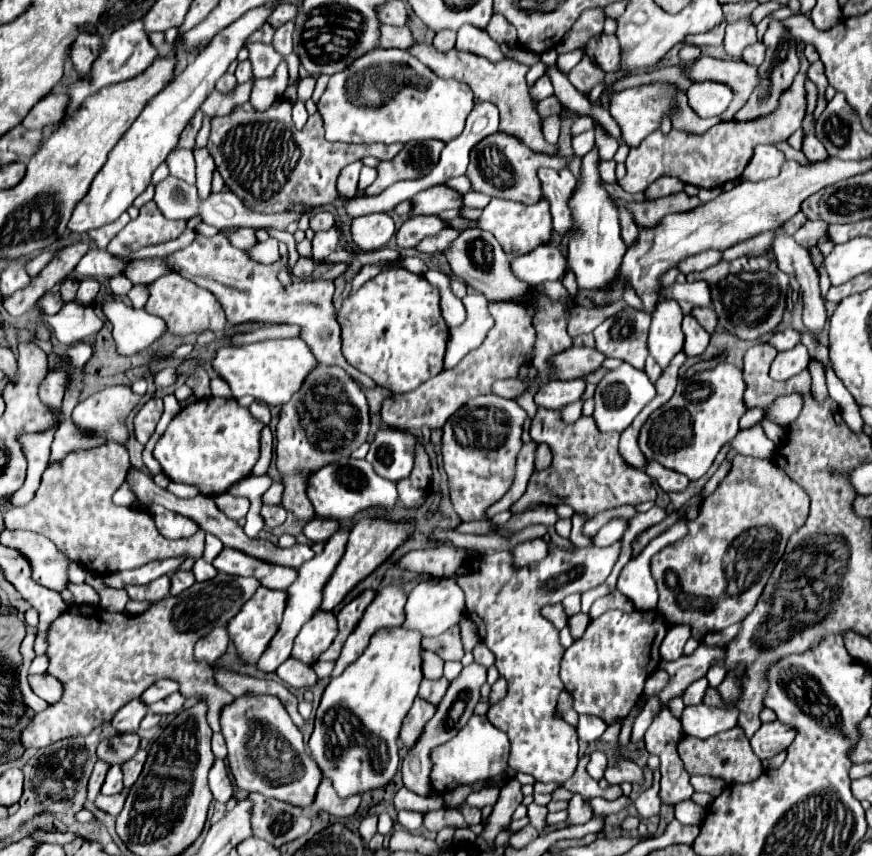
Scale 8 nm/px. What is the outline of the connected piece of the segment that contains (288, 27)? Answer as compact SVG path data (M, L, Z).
M292 20L276 30L272 46L278 50L278 54L286 56L286 54L292 52L292 32L294 32L294 22Z

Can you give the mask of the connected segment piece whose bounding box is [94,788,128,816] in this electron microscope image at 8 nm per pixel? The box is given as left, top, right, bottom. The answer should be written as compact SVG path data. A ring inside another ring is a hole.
M124 788L122 794L112 794L112 796L100 794L94 804L96 804L100 810L104 810L104 812L108 812L108 814L112 814L112 816L118 816L120 810L122 810L122 806L124 806L126 794L128 794L128 788Z

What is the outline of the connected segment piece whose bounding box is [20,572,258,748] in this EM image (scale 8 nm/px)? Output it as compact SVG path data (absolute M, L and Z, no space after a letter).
M218 574L208 582L196 582L174 598L164 598L144 614L112 614L100 606L70 606L58 616L46 634L50 660L48 674L62 682L62 698L36 714L24 728L20 740L24 748L46 748L70 736L88 736L94 728L110 722L114 714L138 698L156 680L170 678L180 684L184 698L200 696L208 704L208 724L220 732L220 710L234 698L220 690L212 680L208 662L196 662L192 648L198 638L214 626L228 624L248 598L258 590L256 578Z

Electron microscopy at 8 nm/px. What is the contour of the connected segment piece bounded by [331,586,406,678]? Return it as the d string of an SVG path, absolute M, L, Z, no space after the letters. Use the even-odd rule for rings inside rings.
M388 586L376 594L372 604L366 608L366 614L346 640L342 654L336 662L336 668L332 672L332 678L339 676L350 662L354 662L362 654L374 632L378 632L380 628L402 626L404 604L406 604L406 594L400 586Z

